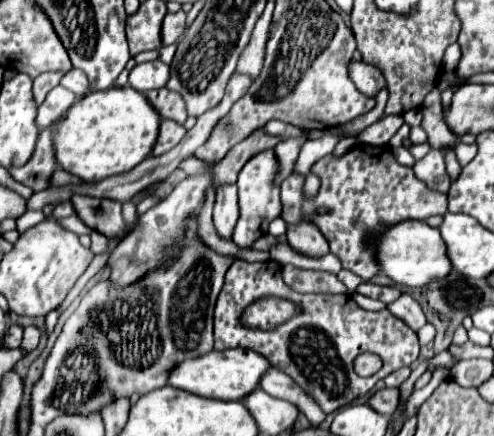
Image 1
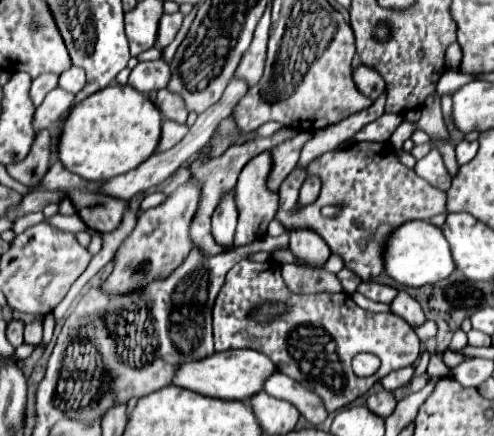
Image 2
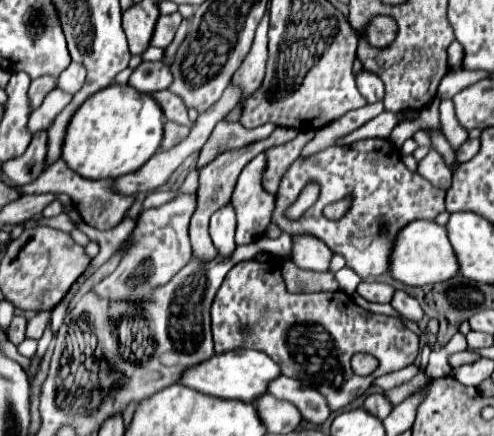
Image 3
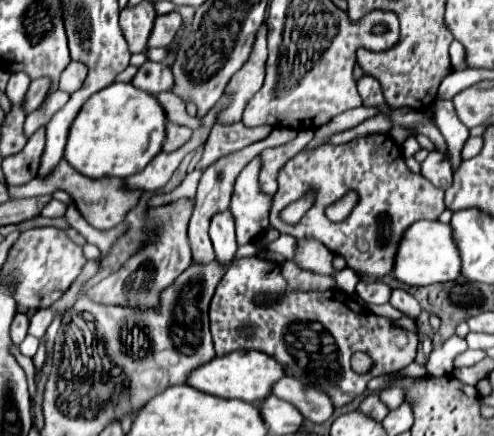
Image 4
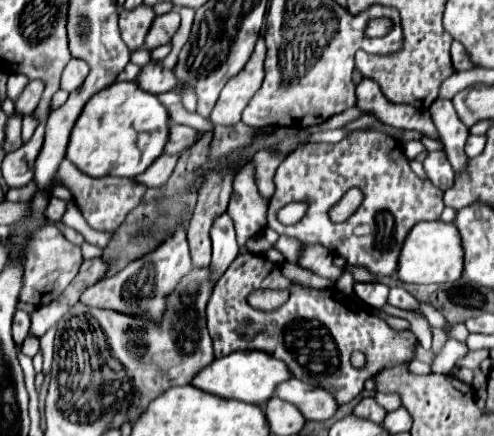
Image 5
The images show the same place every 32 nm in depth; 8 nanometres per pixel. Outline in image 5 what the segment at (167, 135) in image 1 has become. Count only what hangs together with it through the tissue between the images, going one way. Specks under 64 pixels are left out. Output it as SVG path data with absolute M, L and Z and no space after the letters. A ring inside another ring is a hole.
M172 124L172 136L168 140L168 148L164 150L166 154L180 154L182 150L190 148L198 140L198 130L190 126L178 126Z

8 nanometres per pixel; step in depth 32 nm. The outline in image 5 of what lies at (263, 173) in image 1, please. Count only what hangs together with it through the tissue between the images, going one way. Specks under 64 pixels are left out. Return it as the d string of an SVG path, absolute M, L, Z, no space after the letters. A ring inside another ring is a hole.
M244 166L234 180L234 188L228 204L228 216L234 220L240 246L244 246L244 240L248 240L248 236L256 236L264 232L266 208L268 208L268 200L264 200L256 190L252 166Z

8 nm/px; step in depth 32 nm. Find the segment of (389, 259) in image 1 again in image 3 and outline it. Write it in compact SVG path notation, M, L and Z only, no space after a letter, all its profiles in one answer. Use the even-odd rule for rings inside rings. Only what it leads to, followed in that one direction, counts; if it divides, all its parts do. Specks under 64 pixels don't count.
M414 220L398 236L396 248L392 252L392 264L390 264L390 274L394 280L406 286L426 286L426 284L438 284L454 278L458 270L460 270L460 264L448 240L446 226L430 220Z

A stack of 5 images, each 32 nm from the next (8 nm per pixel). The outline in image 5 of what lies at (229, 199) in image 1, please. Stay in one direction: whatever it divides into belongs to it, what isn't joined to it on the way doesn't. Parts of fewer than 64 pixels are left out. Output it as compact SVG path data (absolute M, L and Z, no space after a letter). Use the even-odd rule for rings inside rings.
M222 214L216 218L212 226L212 262L210 262L210 284L216 284L218 278L226 272L226 268L232 264L232 260L238 256L240 246L236 242L234 224L228 214Z

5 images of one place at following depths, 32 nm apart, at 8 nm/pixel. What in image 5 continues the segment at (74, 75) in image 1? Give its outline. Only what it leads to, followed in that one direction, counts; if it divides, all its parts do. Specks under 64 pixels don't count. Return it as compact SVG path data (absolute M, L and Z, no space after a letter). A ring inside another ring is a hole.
M72 58L66 64L64 72L62 72L62 84L60 84L60 88L66 90L66 92L74 92L84 82L84 78L88 76L88 70L90 68L88 68L88 64L84 60Z

